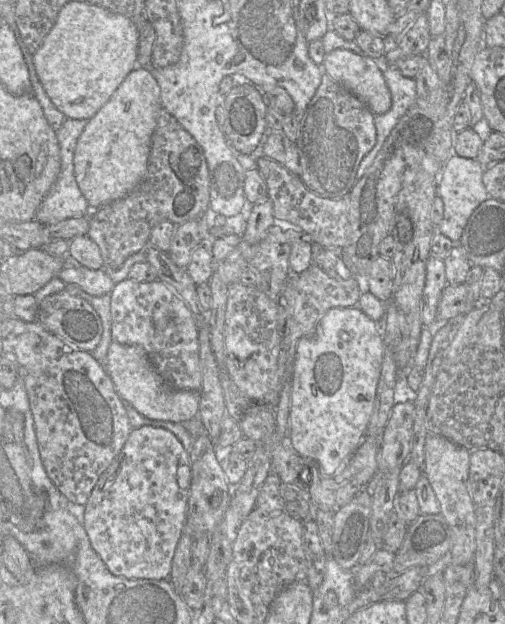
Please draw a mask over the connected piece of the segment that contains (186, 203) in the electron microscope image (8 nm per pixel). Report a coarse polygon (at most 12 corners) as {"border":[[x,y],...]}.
{"border":[[164,108],[146,175],[93,209],[110,265],[209,208],[201,146]]}

